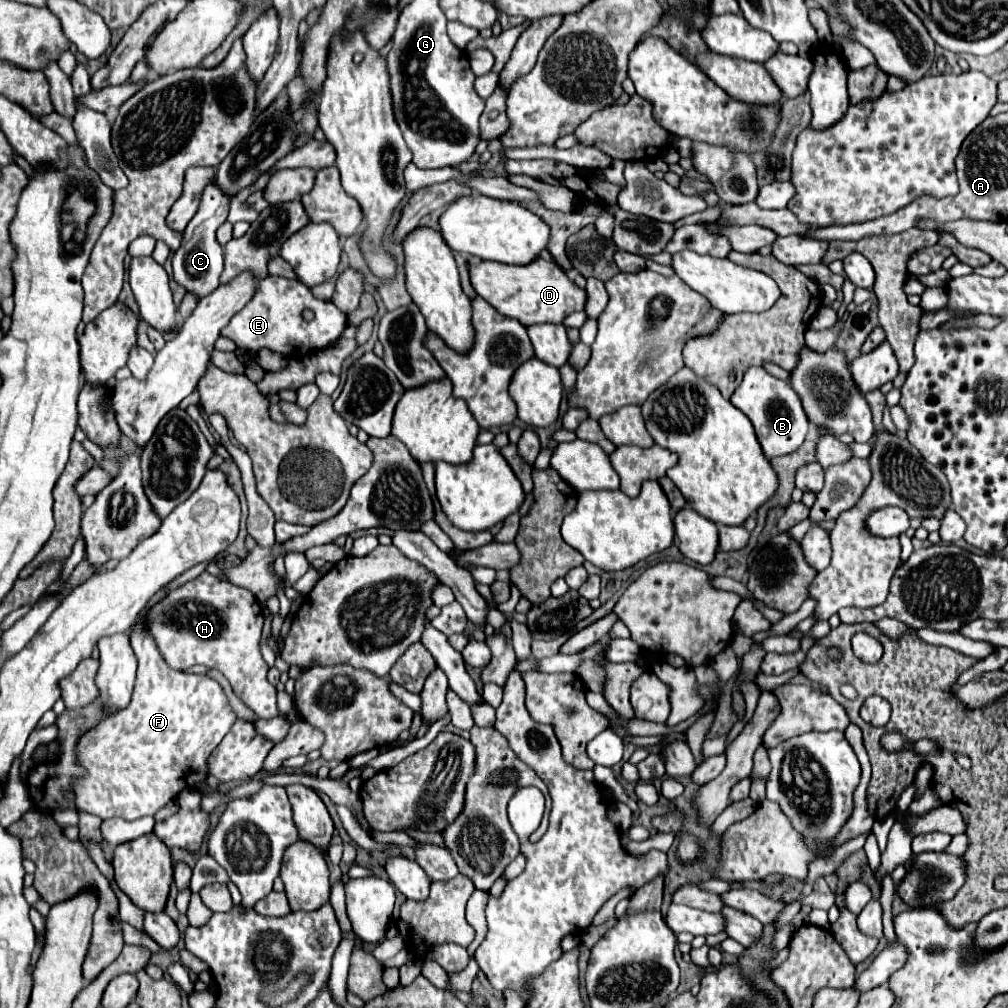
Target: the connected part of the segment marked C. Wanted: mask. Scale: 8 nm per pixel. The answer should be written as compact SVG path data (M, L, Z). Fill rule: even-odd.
M215 184L207 186L197 214L183 232L183 246L173 254L173 280L197 298L205 298L219 286L219 276L223 272L223 248L215 240L215 232L227 220L227 212L229 196L225 196Z

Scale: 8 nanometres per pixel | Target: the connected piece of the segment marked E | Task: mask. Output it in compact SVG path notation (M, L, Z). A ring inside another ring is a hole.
M267 276L261 280L255 298L231 318L231 322L221 330L221 336L233 340L237 348L243 348L249 354L257 354L261 348L267 348L285 358L303 358L339 340L345 326L347 316L335 308L333 302L315 298L305 284L279 276ZM305 310L313 312L311 322L303 318Z

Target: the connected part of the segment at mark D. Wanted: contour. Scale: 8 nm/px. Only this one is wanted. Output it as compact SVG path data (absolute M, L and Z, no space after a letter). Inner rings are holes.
M539 254L539 258L535 258L535 262L529 262L527 266L503 266L499 262L481 260L479 264L469 266L469 276L475 292L481 298L485 298L497 312L507 318L519 320L523 326L541 322L561 324L567 314L583 310L587 302L585 290L575 286L555 264L555 260L545 254Z

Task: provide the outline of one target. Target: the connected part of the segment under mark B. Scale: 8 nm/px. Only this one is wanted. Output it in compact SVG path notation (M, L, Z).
M755 366L755 368L747 370L743 382L731 396L731 404L735 408L739 408L751 420L757 440L763 448L763 454L769 460L775 456L785 456L785 454L795 452L807 436L809 420L807 420L807 414L801 406L797 392L787 382L771 376L765 368Z

